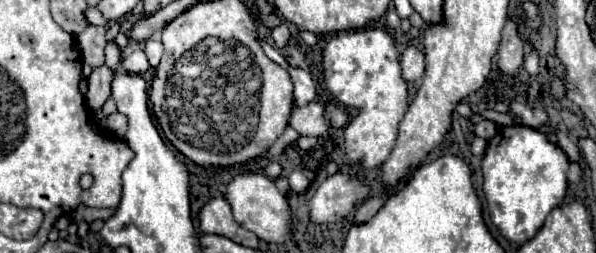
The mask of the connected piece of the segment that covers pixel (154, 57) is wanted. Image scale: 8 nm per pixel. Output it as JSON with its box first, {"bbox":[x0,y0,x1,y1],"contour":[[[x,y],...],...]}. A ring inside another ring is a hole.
{"bbox":[146,40,162,68],"contour":[[[146,40],[146,54],[148,54],[148,60],[150,60],[150,66],[156,68],[160,64],[160,56],[162,56],[162,46],[160,44],[150,44],[150,40]]]}

